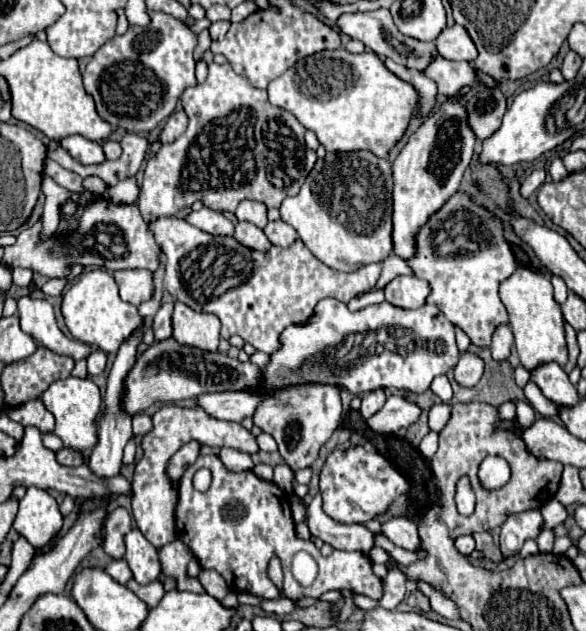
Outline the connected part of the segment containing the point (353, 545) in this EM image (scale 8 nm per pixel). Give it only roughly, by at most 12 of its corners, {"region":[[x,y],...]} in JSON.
{"region":[[321,495],[309,503],[307,527],[333,549],[369,553],[373,533],[333,521]]}

